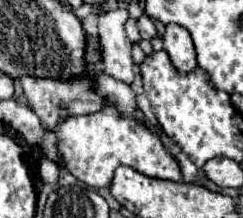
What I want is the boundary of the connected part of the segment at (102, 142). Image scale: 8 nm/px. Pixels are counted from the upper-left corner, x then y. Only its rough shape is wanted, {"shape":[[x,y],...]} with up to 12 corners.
{"shape":[[111,103],[59,125],[61,167],[111,187],[117,165],[181,179],[143,121]]}

